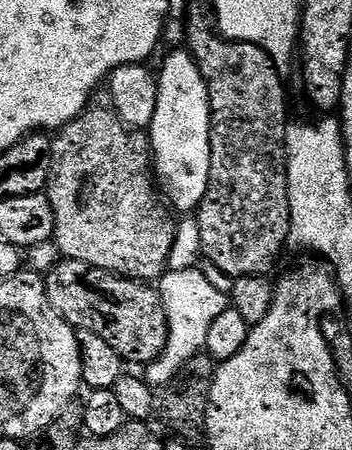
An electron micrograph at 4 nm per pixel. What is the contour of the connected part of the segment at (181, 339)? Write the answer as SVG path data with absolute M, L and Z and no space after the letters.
M180 266L166 271L159 280L159 295L169 323L167 346L160 358L144 369L143 376L150 385L164 386L171 383L185 367L185 363L204 349L207 330L215 323L219 314L230 311L231 300L221 288L216 288L197 266Z

